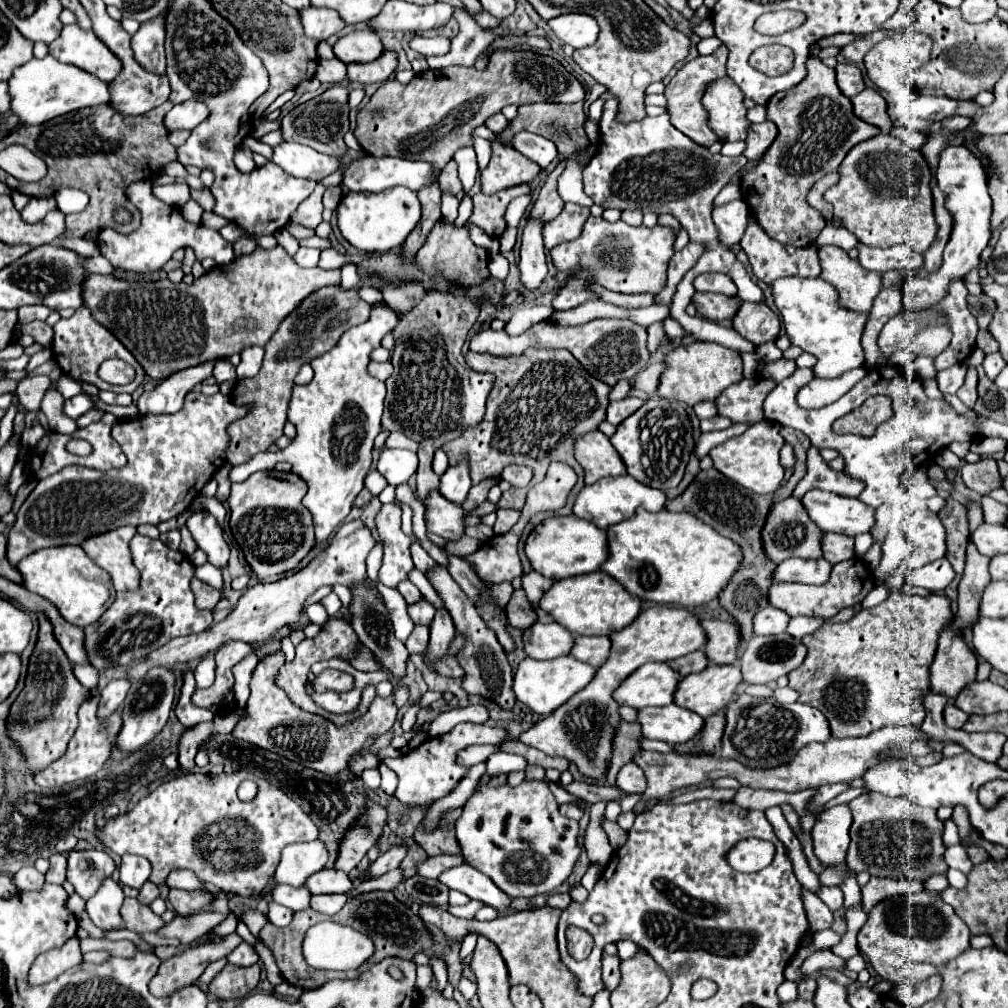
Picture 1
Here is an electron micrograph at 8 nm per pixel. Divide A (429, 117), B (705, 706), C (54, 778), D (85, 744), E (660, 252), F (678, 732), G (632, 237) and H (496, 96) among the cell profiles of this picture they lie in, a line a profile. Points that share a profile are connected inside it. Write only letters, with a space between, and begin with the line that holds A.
A H
B
C D
E G
F

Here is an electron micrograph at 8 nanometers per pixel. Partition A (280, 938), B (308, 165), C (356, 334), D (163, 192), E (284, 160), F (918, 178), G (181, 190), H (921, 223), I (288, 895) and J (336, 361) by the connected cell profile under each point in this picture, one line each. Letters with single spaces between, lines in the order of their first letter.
A
B E
C J
D G
F H
I

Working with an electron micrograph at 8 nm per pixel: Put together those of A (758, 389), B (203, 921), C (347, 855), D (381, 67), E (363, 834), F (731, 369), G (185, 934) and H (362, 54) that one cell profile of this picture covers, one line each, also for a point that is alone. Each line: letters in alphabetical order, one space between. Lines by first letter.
A
B G
C E
D
F
H

